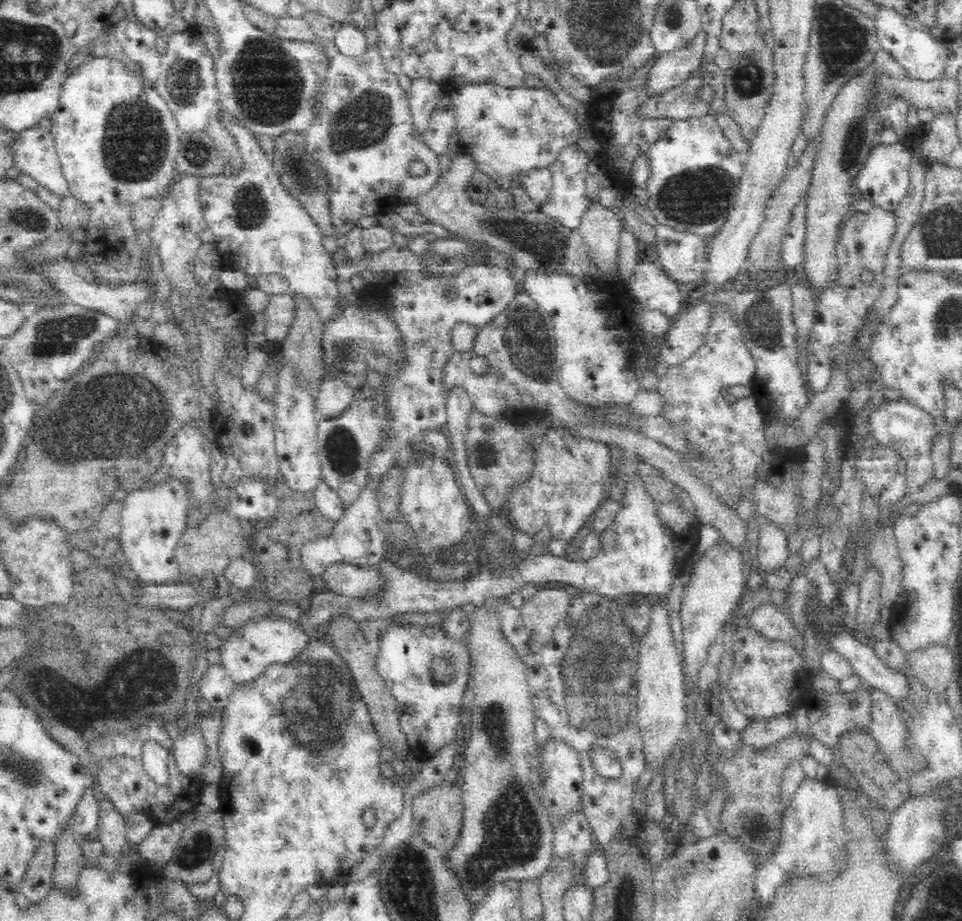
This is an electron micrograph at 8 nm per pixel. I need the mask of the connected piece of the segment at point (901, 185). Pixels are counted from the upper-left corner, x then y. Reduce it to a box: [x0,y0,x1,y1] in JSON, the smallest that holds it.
[854,140,912,211]

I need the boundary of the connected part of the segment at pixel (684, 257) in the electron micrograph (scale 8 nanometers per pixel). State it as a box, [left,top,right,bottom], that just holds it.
[654,224,707,290]

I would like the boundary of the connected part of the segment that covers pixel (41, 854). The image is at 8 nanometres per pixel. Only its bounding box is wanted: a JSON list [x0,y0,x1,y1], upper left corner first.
[19,845,58,904]

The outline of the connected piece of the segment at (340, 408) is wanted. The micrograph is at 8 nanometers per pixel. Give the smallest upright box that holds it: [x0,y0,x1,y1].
[315,380,354,421]

